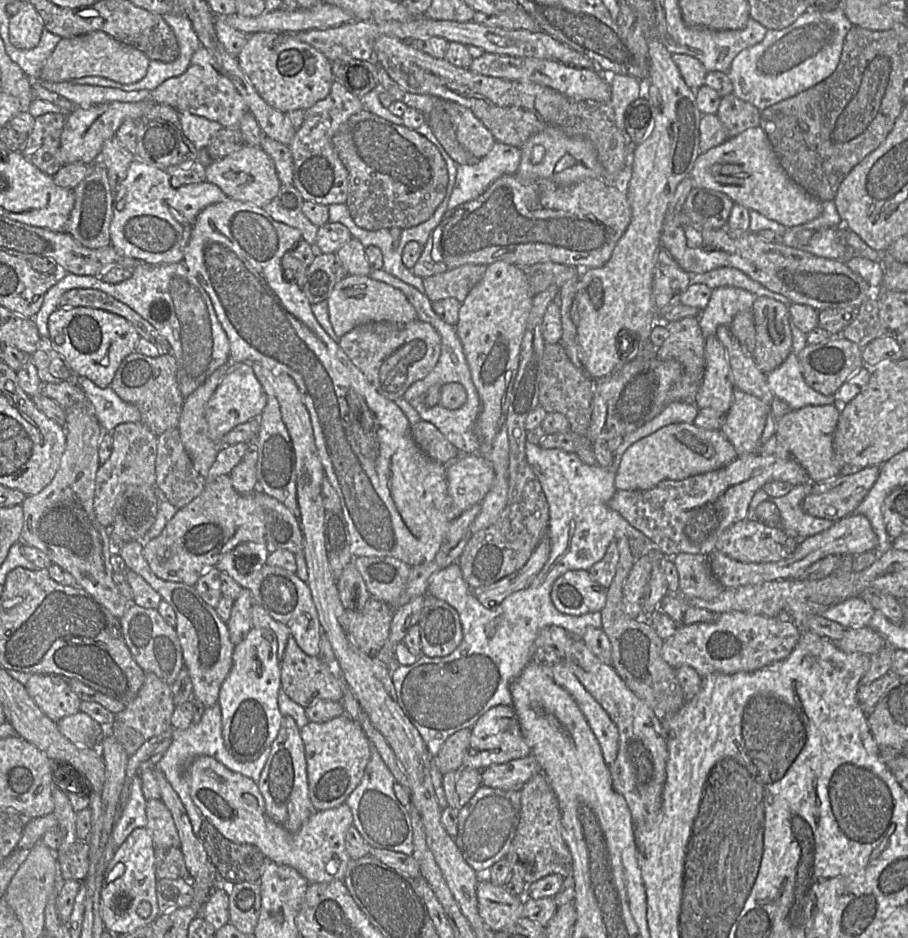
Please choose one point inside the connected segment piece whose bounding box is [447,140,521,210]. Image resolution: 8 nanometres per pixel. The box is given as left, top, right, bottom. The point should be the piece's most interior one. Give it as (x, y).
(471, 181)

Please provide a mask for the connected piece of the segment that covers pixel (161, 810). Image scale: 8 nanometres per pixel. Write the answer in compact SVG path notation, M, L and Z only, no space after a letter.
M161 799L146 803L148 830L155 848L180 847L180 838L171 812Z

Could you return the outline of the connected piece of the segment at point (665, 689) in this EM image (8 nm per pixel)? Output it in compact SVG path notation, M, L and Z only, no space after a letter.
M622 536L617 540L619 561L611 585L607 588L607 599L601 610L601 629L611 643L611 665L627 687L643 700L659 720L679 711L687 701L683 689L676 677L675 668L662 657L664 639L645 620L631 618L623 604L623 586L634 563L629 539Z

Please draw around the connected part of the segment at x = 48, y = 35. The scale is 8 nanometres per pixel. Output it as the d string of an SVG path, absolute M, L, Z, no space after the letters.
M44 28L38 45L32 49L18 49L14 47L11 42L9 42L8 47L4 44L4 47L10 59L20 67L31 80L40 82L45 89L55 93L54 83L40 81L39 75L45 61L52 54L60 40L60 36Z

